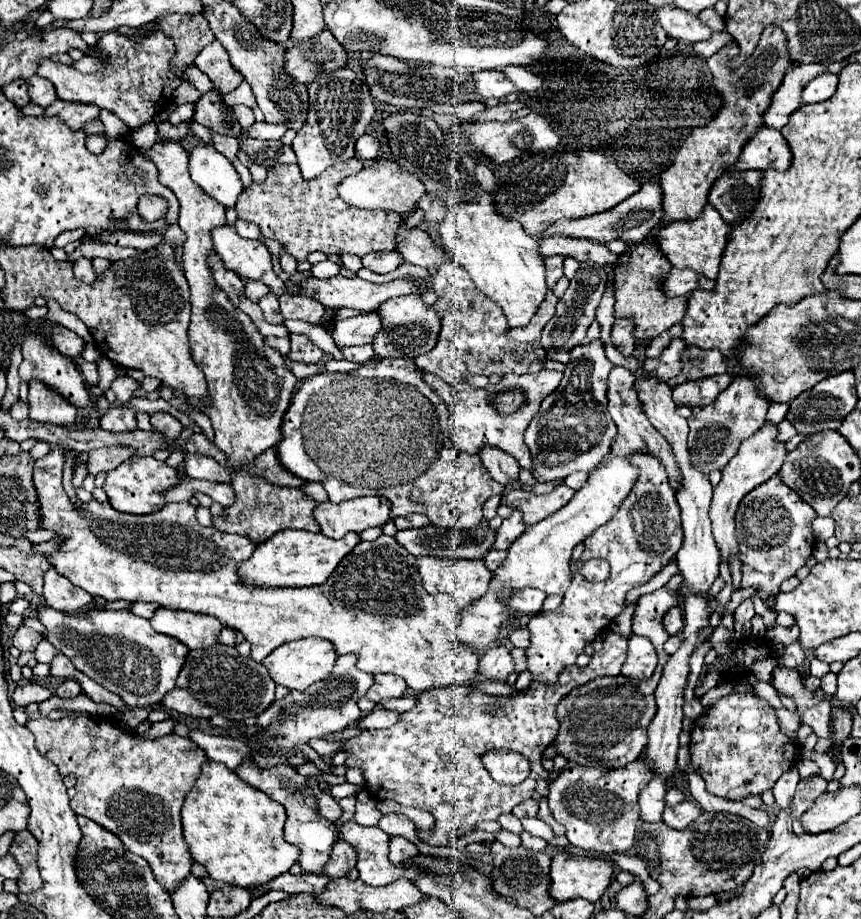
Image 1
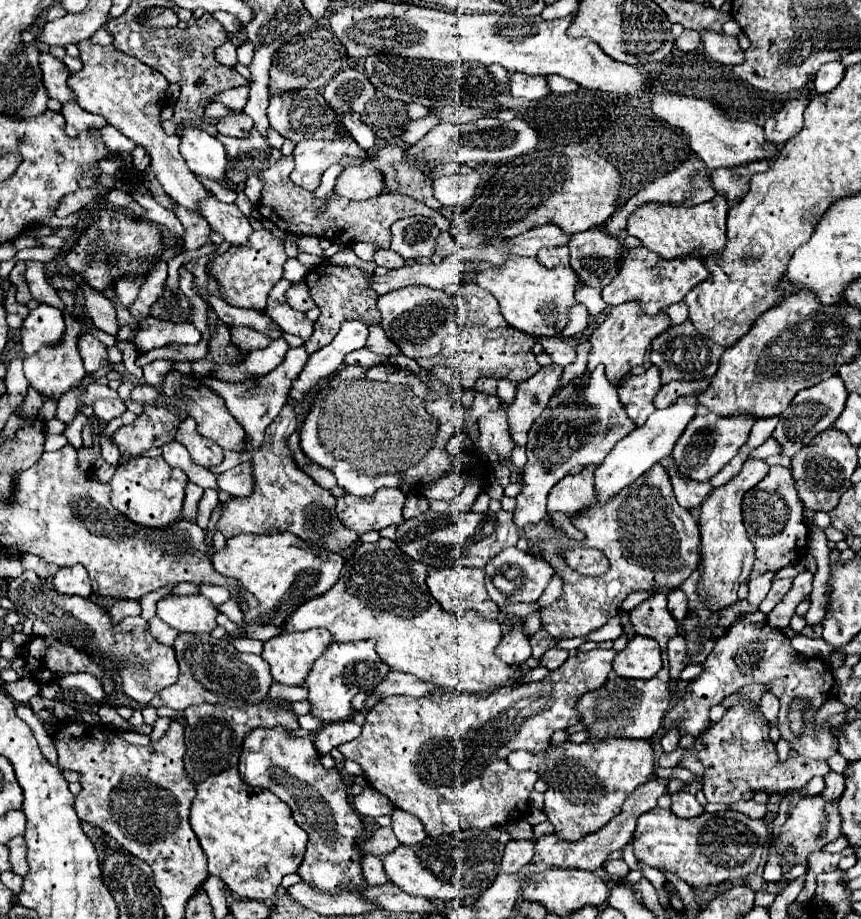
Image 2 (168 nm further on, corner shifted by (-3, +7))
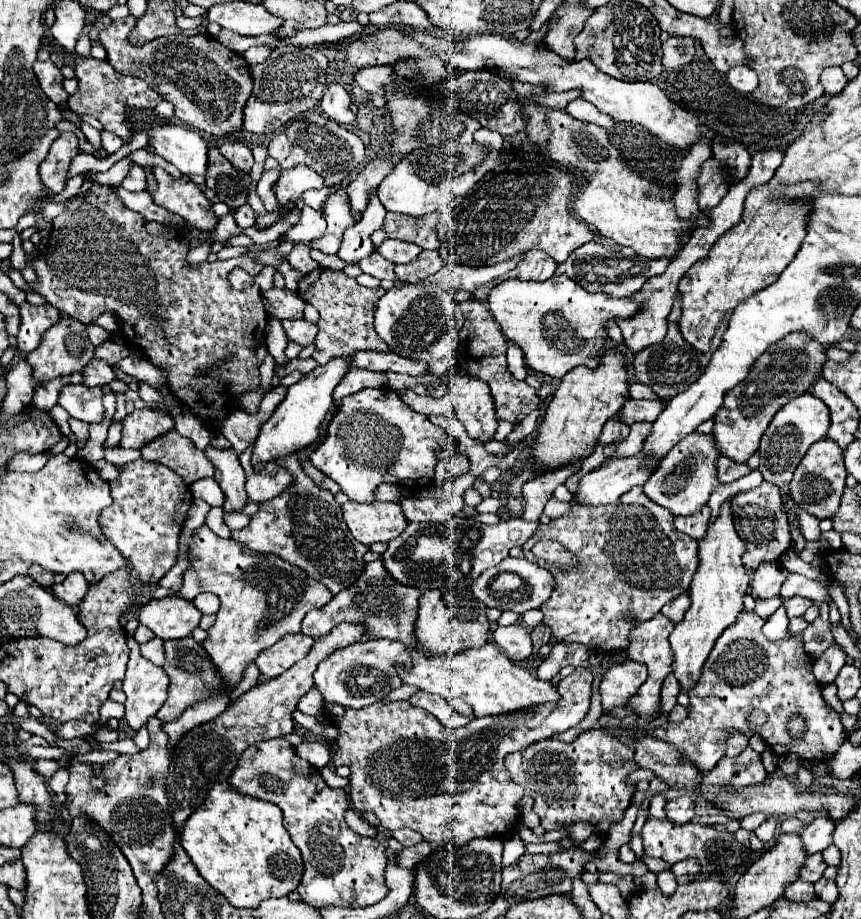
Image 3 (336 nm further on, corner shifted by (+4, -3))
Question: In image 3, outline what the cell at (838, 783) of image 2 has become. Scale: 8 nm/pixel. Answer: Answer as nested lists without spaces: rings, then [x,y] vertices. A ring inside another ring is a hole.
[[[818,815],[810,821],[810,825],[800,833],[808,855],[816,851],[824,851],[832,843],[832,831],[836,827],[836,821],[830,819],[830,815]]]

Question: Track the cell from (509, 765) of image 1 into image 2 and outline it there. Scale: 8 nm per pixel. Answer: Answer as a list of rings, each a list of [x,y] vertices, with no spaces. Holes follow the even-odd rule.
[[[589,737],[585,743],[577,745],[571,741],[565,741],[561,745],[549,745],[545,753],[529,753],[529,751],[513,751],[507,757],[509,765],[517,771],[535,771],[539,779],[547,783],[545,791],[545,813],[547,819],[553,823],[555,833],[559,837],[565,837],[567,841],[577,841],[577,837],[585,837],[589,833],[595,833],[603,825],[607,825],[615,815],[621,813],[621,805],[633,789],[643,785],[645,781],[651,779],[653,769],[655,769],[655,753],[649,741],[645,739],[625,739],[625,737]]]

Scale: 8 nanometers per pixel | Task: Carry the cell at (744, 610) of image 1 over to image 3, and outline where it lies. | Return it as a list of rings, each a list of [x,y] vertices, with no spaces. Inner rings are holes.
[[[762,563],[756,573],[754,579],[750,583],[750,595],[754,601],[758,599],[772,599],[780,593],[780,587],[786,579],[788,571],[784,569],[784,565],[780,563]]]

